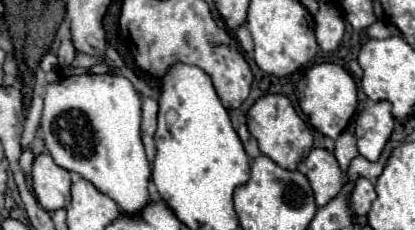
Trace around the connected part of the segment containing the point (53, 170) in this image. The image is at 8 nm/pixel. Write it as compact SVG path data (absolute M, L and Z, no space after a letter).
M39 154L33 162L33 194L37 202L45 210L55 212L69 204L71 196L69 190L71 190L69 172L57 166L51 154Z

